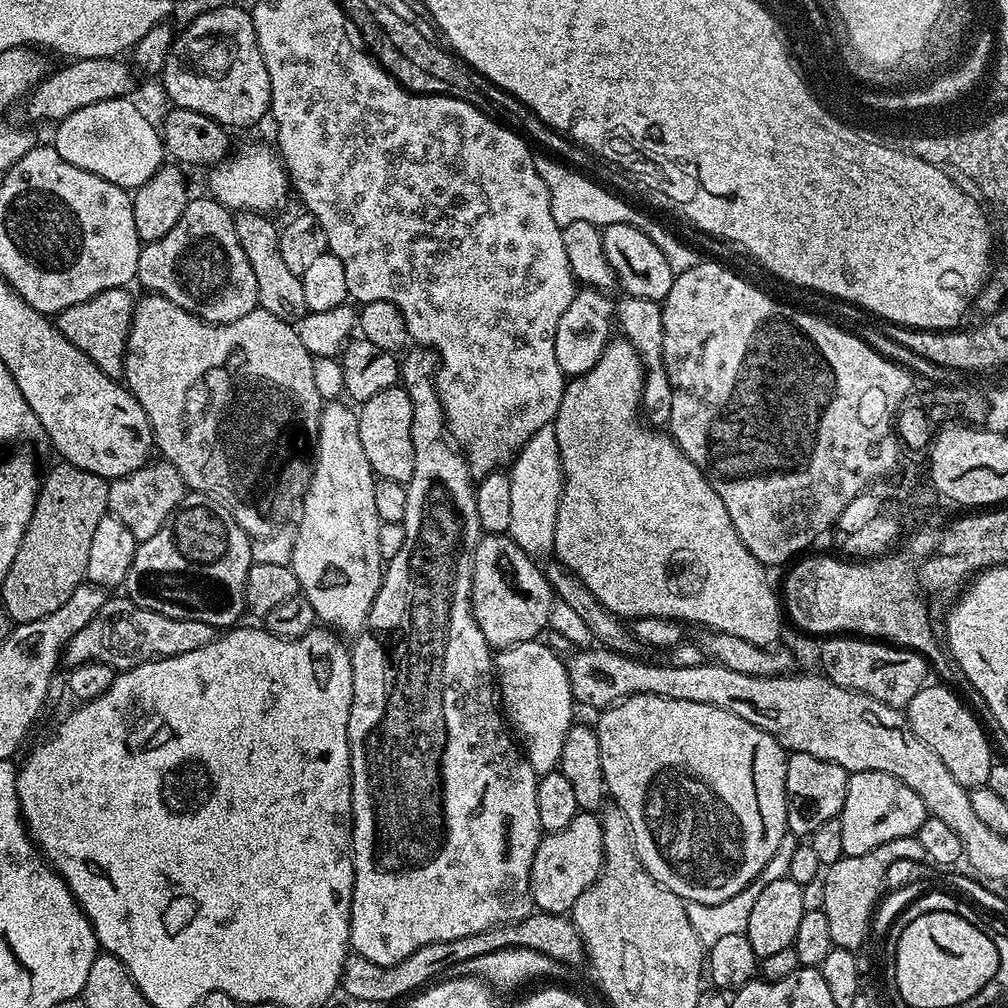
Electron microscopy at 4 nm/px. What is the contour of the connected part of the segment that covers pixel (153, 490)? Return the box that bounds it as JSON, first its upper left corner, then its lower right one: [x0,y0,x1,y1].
[108,461,186,543]

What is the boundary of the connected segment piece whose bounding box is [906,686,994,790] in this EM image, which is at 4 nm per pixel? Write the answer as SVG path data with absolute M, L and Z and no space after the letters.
M925 686L918 694L914 694L914 698L910 698L906 715L914 734L918 734L918 738L922 738L922 742L926 742L926 746L930 746L930 750L934 750L934 754L938 754L938 758L942 758L946 770L950 770L950 774L954 774L954 782L958 782L963 788L969 790L983 788L987 785L994 763L994 748L990 743L989 733L986 728L984 732L983 726L976 721L975 714L950 689Z

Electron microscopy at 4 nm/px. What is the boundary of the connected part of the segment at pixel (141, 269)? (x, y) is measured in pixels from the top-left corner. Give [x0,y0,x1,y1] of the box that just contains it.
[136,194,258,324]

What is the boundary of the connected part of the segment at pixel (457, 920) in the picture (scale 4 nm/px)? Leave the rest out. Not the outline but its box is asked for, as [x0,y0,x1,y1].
[348,346,542,968]

